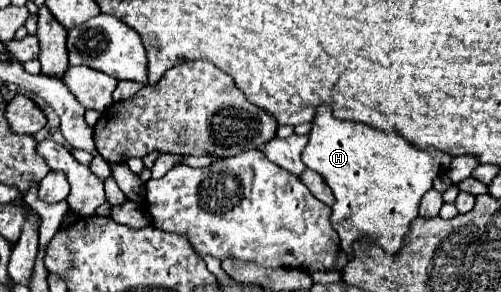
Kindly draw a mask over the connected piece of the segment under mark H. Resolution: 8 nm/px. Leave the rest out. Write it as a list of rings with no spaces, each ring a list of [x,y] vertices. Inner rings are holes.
[[[321,106],[311,122],[309,144],[301,158],[305,166],[321,174],[333,190],[337,202],[331,208],[331,224],[351,261],[353,242],[361,234],[377,238],[389,256],[399,252],[411,220],[419,216],[421,196],[431,190],[433,178],[447,170],[453,156],[433,148],[419,150],[397,132],[339,120],[333,116],[331,108]]]

